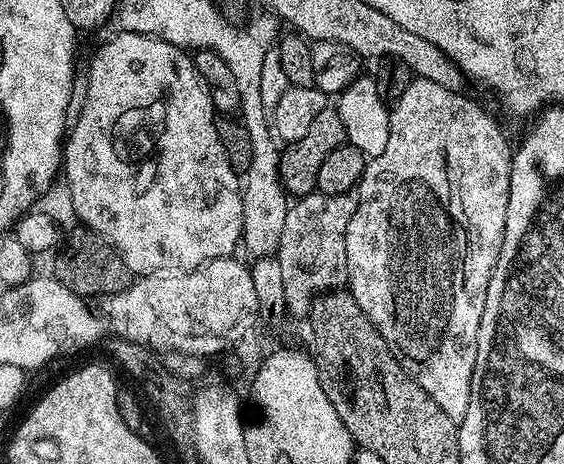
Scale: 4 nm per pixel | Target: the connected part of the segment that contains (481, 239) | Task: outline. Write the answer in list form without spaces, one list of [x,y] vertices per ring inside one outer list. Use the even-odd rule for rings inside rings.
[[[413,78],[406,93],[402,93],[402,97],[391,104],[390,141],[386,141],[386,149],[364,164],[364,176],[358,184],[356,212],[354,217],[350,217],[350,225],[346,229],[347,286],[354,301],[358,301],[362,313],[366,313],[374,329],[378,329],[382,341],[386,341],[404,372],[418,385],[422,385],[434,405],[438,405],[438,409],[442,409],[442,413],[446,413],[446,417],[450,417],[457,425],[466,417],[466,409],[470,409],[470,381],[474,377],[474,357],[478,353],[478,325],[482,321],[486,289],[490,285],[490,277],[502,249],[502,233],[506,229],[512,152],[513,148],[508,147],[503,129],[474,100],[459,95],[456,89],[444,87],[441,83]]]

